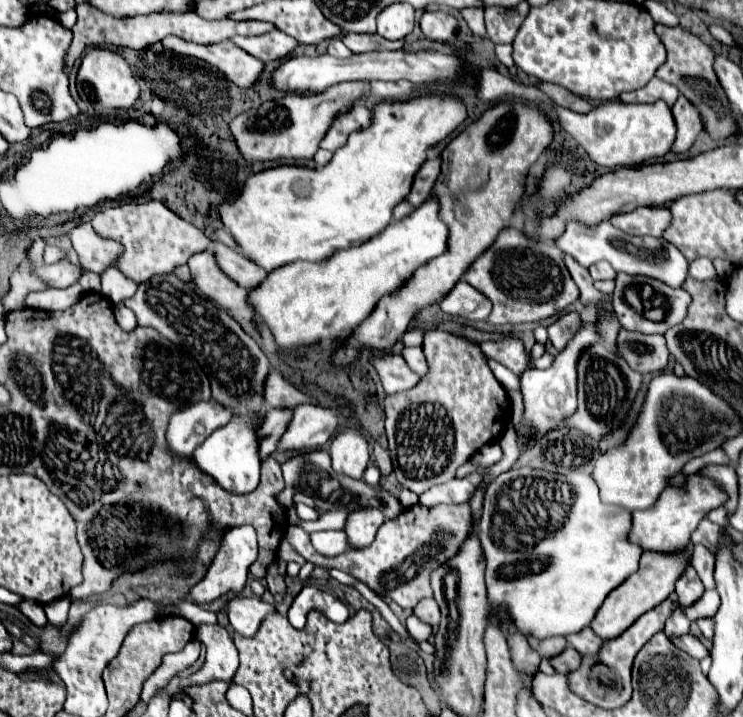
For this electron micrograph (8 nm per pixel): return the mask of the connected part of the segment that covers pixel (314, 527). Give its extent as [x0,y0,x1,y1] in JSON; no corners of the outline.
[300,511,348,533]

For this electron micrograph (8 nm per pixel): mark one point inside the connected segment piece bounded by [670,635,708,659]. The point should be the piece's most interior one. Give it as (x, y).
(689, 643)

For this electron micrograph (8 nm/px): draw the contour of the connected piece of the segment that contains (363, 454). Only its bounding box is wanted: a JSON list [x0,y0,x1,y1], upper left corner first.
[330,427,370,479]

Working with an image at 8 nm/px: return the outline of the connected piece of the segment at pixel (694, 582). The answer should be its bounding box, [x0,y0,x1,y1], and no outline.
[676,567,704,607]

